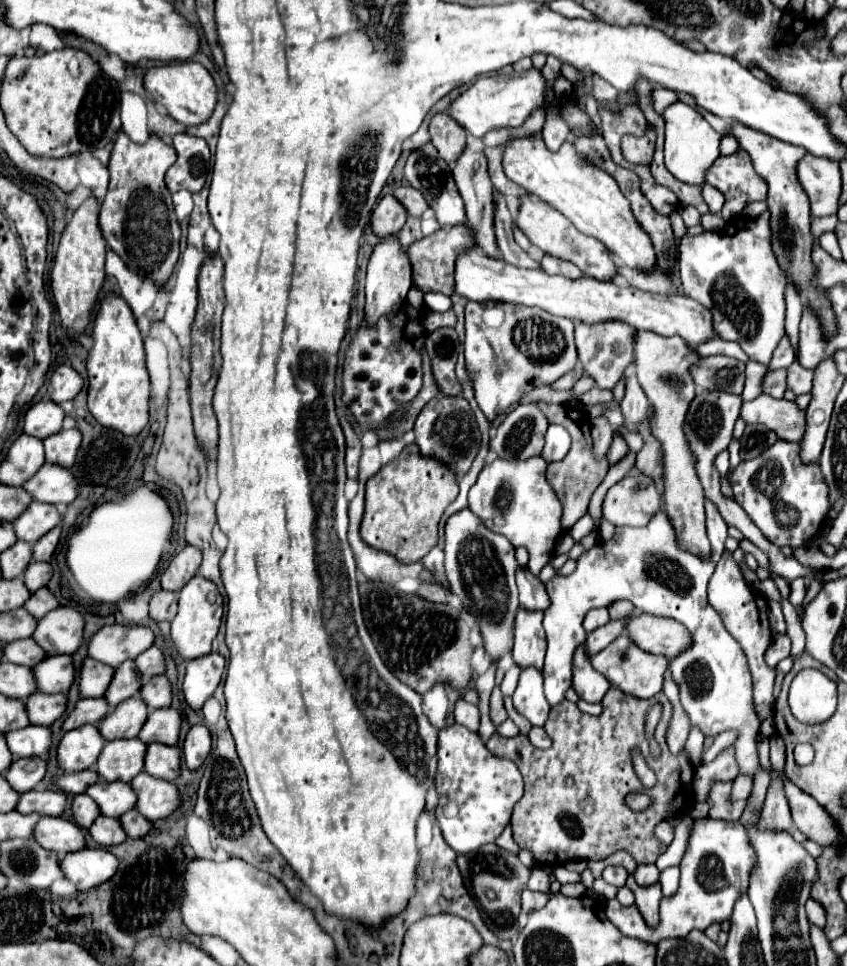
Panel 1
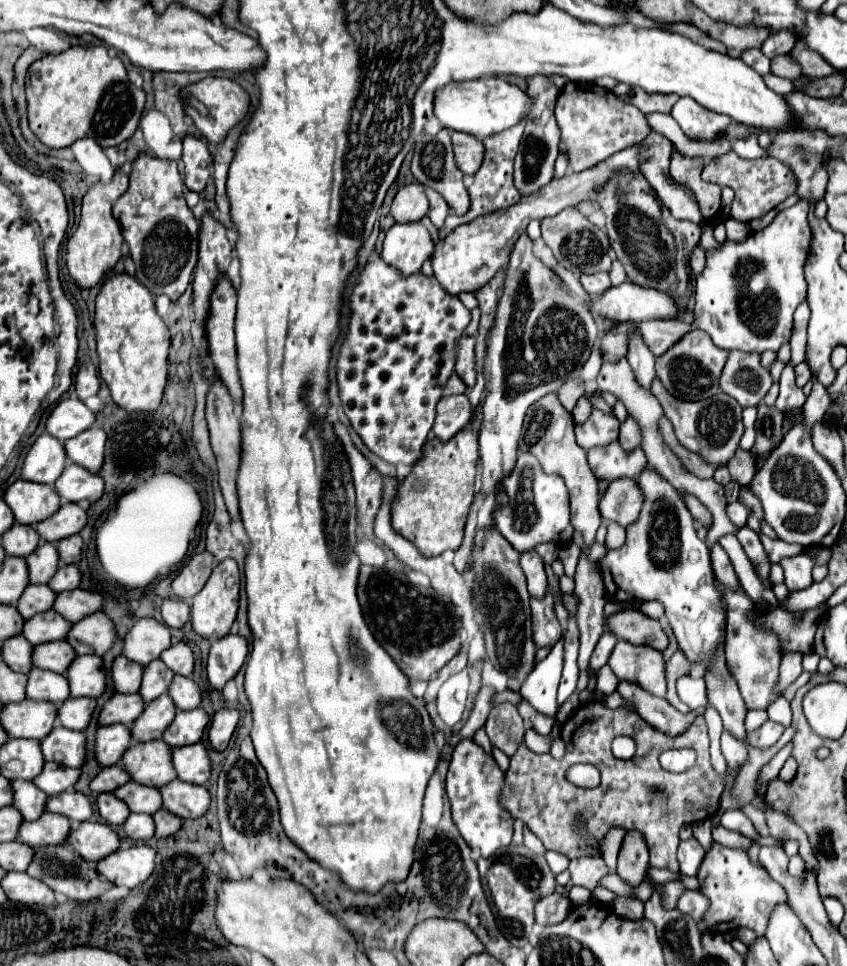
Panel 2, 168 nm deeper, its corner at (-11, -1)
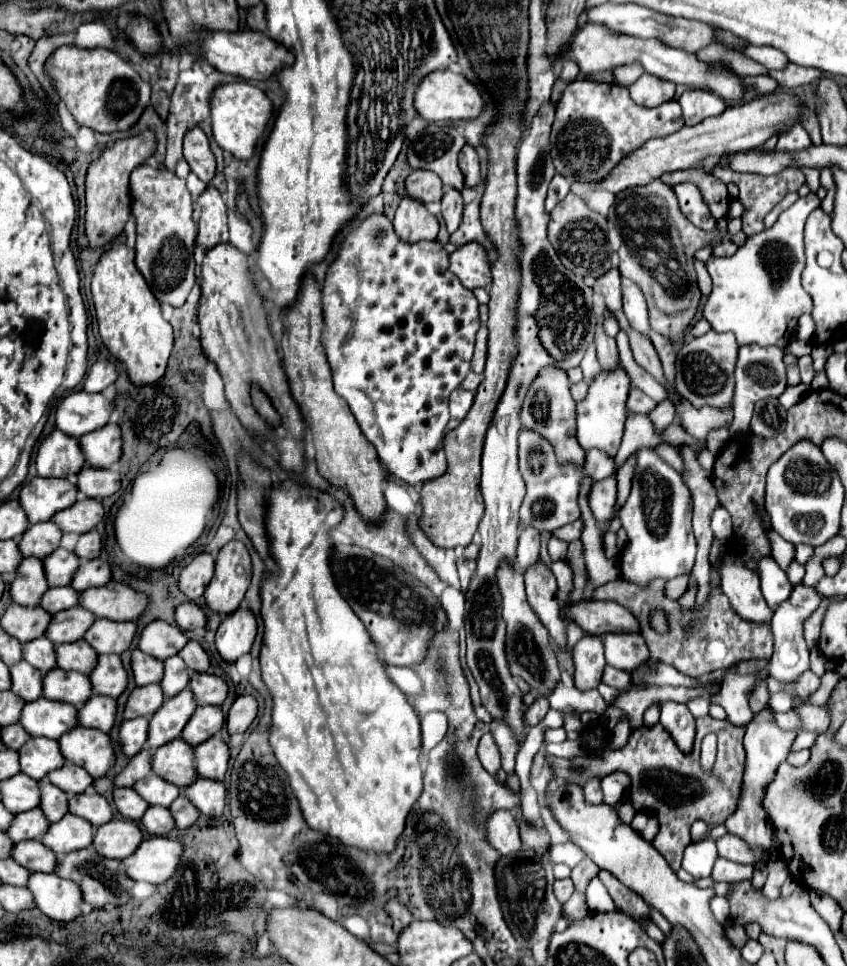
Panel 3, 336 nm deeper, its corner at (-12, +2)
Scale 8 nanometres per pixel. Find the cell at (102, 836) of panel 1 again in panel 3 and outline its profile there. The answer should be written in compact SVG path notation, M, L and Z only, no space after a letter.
M150 807L142 817L142 825L152 835L168 835L176 829L176 823L168 807Z

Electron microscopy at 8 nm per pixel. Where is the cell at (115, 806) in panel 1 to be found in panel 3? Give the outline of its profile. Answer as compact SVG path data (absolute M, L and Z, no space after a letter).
M150 773L150 777L144 777L142 781L138 781L134 789L150 805L164 805L164 807L168 807L180 795L178 785L172 785L170 781L156 777L156 773Z

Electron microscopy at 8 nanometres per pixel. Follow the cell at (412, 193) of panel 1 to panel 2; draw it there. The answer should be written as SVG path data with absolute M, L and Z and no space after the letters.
M425 188L425 194L427 194L427 198L429 198L429 214L427 214L427 216L431 218L431 222L433 222L437 228L441 228L447 212L449 212L449 206L445 204L445 200L443 200L433 188Z

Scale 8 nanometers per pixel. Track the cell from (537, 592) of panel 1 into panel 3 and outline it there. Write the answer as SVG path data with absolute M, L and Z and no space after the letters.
M534 527L520 529L516 547L516 567L520 567L520 571L526 571L530 565L538 561L538 553L540 553L540 531Z

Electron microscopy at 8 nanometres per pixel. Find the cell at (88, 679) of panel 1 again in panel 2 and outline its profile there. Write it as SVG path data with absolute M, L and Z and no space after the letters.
M117 656L111 666L111 680L115 692L133 694L141 686L141 666L127 660L125 656Z

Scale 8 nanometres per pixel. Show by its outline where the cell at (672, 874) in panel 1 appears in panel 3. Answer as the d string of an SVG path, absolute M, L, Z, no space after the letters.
M714 897L714 901L710 903L710 909L712 909L712 913L716 915L716 919L720 923L728 921L728 917L730 917L730 903L728 903L726 897Z

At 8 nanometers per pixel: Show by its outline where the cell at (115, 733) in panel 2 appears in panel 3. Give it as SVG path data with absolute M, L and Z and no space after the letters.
M136 717L120 725L120 745L124 755L134 757L136 753L140 753L148 739L148 723L150 717Z

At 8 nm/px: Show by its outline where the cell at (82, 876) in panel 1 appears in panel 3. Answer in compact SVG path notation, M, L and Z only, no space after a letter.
M150 837L122 861L126 873L134 881L166 883L178 869L182 859L182 843L168 837Z

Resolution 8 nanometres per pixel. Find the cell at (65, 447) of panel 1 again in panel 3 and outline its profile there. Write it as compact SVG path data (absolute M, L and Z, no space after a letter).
M108 423L102 429L90 431L80 437L82 451L90 467L112 467L122 455L122 433L118 423Z

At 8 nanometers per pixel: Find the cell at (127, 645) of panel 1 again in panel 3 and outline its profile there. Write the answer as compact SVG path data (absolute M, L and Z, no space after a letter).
M152 621L140 635L138 647L144 653L150 653L158 659L168 659L172 655L178 655L178 651L188 643L190 639L186 637L186 633L176 627L170 625L166 621Z

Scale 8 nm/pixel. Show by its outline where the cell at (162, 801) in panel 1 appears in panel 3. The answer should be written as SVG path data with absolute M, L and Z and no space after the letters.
M196 779L186 787L184 795L200 809L200 813L208 817L222 817L226 807L226 787L222 781Z

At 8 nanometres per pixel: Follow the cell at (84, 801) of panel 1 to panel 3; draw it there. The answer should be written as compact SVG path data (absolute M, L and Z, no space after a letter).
M114 789L114 803L116 809L132 821L140 821L146 809L150 807L134 789Z

